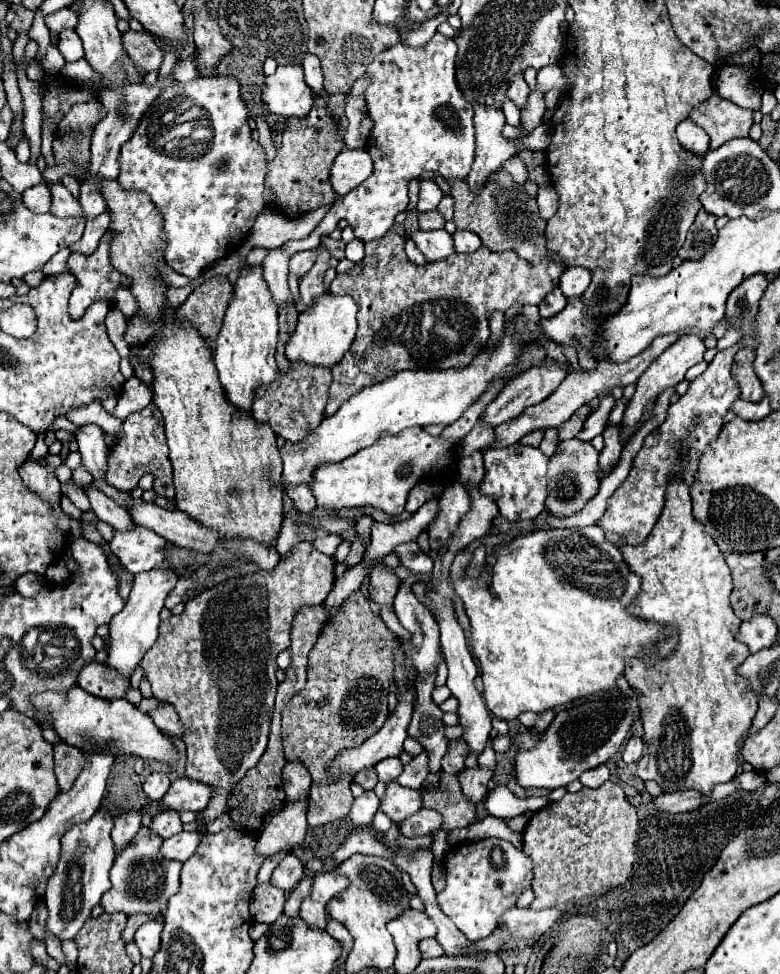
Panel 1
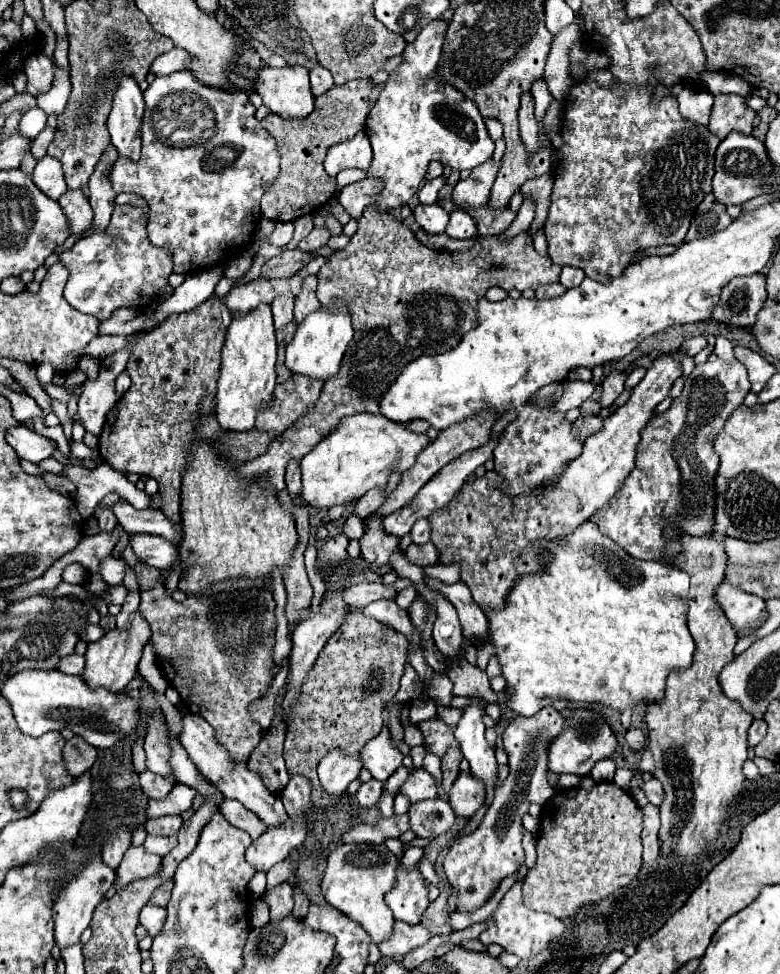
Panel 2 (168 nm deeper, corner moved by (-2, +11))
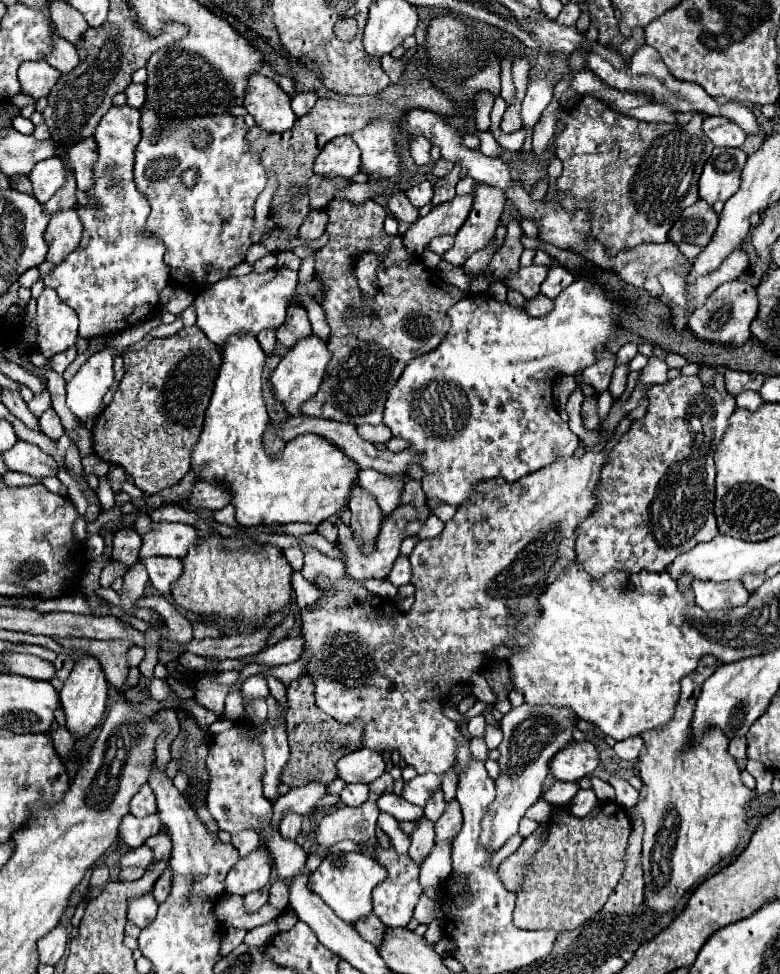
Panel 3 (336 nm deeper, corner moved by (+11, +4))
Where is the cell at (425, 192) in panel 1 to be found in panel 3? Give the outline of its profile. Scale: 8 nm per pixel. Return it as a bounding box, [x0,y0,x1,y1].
[406,181,432,207]

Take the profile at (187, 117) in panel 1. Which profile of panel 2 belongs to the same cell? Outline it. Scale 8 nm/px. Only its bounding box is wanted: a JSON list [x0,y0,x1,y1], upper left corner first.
[113,70,279,274]

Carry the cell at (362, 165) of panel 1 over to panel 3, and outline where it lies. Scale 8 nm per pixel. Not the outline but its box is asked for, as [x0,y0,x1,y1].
[314,135,360,179]

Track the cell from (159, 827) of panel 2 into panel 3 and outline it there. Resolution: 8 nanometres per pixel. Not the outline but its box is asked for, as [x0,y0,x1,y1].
[146,833,172,861]

